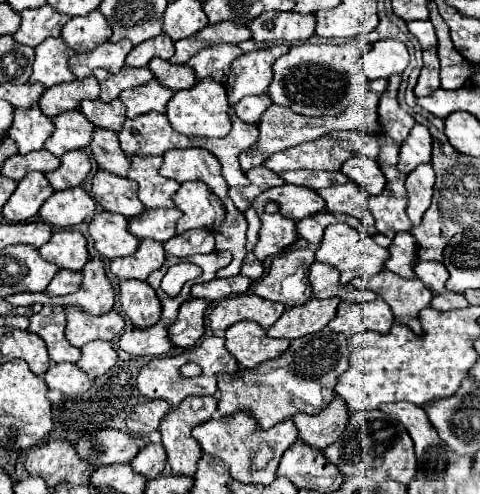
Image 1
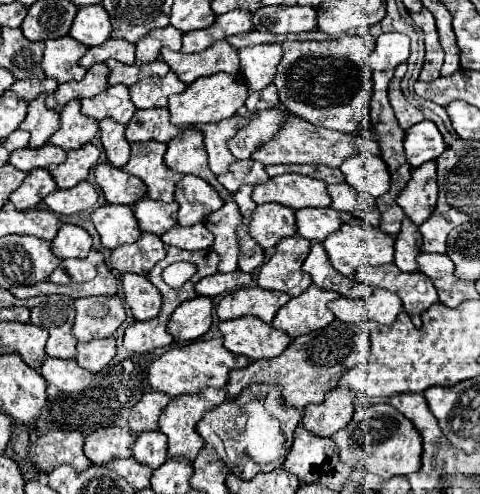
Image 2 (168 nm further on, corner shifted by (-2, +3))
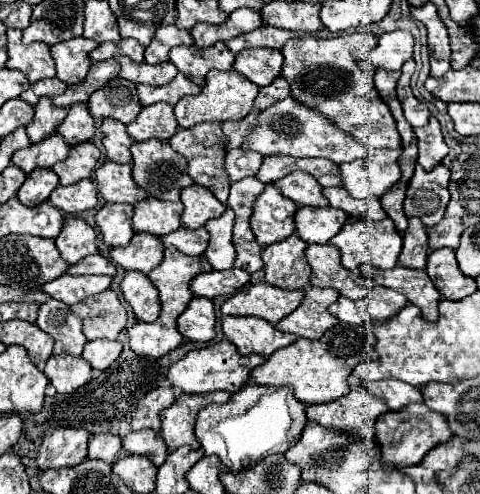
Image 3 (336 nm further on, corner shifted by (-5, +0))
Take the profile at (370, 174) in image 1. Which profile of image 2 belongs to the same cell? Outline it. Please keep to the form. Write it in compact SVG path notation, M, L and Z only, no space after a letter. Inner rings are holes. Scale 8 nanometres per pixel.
M356 154L352 158L346 158L340 170L344 172L346 182L350 182L352 188L366 192L374 198L382 196L390 188L390 174L380 156Z

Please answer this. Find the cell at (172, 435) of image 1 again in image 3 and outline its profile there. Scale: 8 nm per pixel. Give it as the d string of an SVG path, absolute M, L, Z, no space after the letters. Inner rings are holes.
M213 391L213 393L203 393L203 395L189 395L181 393L175 403L167 409L163 409L161 417L161 433L165 437L167 447L173 451L181 445L189 445L191 449L199 449L199 441L193 433L197 413L211 405L211 403L227 403L231 393L227 391Z

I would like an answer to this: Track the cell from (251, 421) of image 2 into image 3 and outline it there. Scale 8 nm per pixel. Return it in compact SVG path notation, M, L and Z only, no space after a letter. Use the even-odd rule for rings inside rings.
M255 383L243 385L225 405L207 405L199 411L195 423L195 435L205 455L217 455L221 463L231 471L245 471L249 465L259 463L267 455L285 453L293 447L307 423L305 403L293 397L287 387L263 387Z

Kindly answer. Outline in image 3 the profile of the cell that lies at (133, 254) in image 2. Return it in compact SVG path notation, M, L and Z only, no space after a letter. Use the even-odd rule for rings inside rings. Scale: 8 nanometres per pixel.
M135 233L129 245L111 249L111 259L123 269L135 269L141 273L149 273L163 259L163 249L165 247L161 245L159 237L149 235L149 233Z

